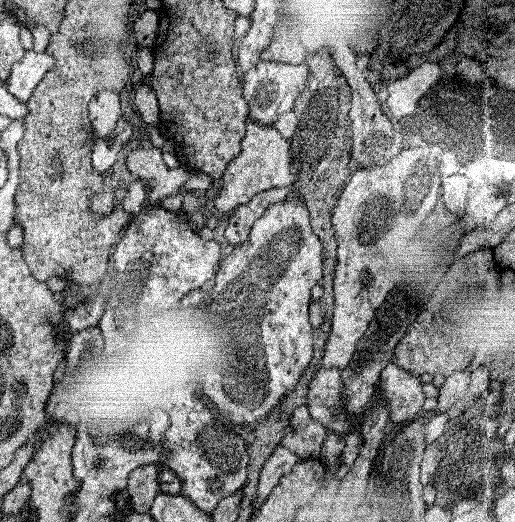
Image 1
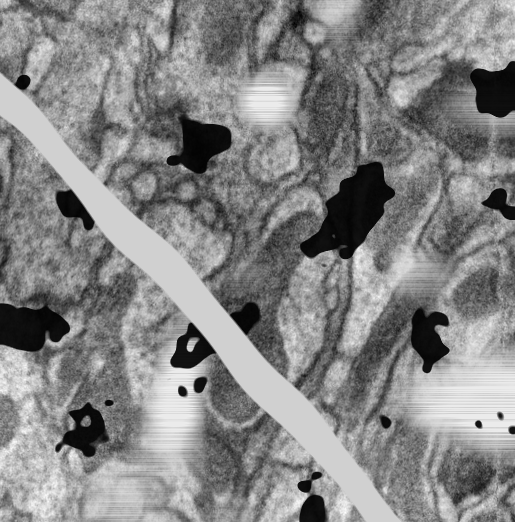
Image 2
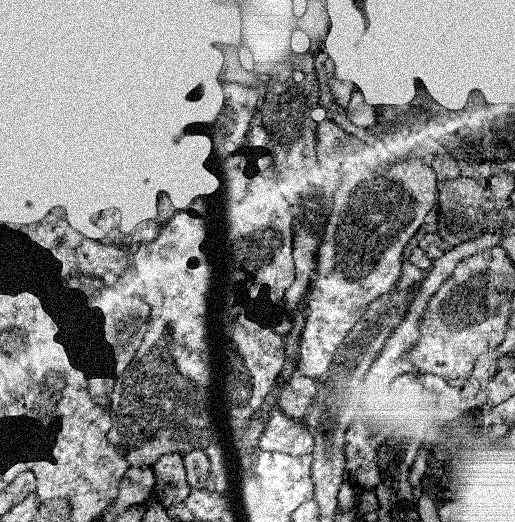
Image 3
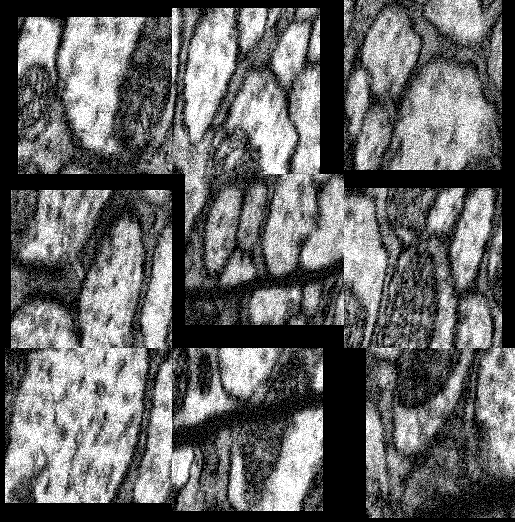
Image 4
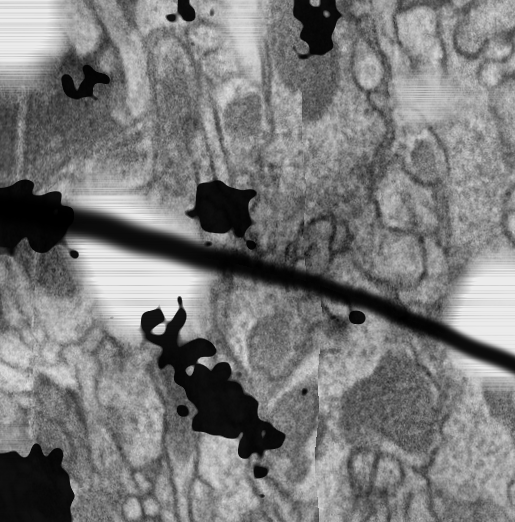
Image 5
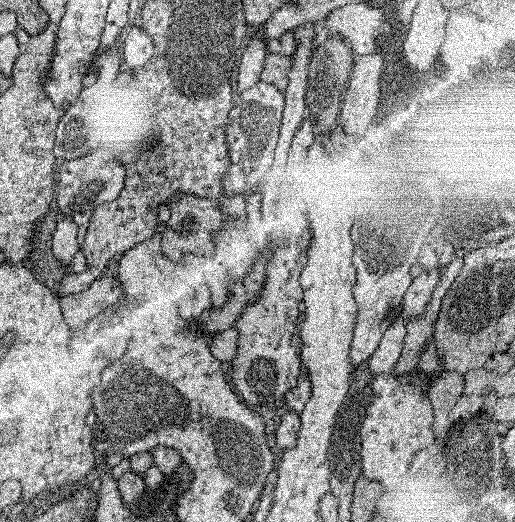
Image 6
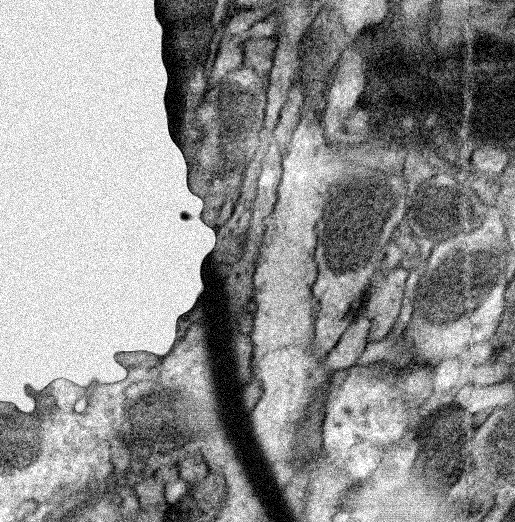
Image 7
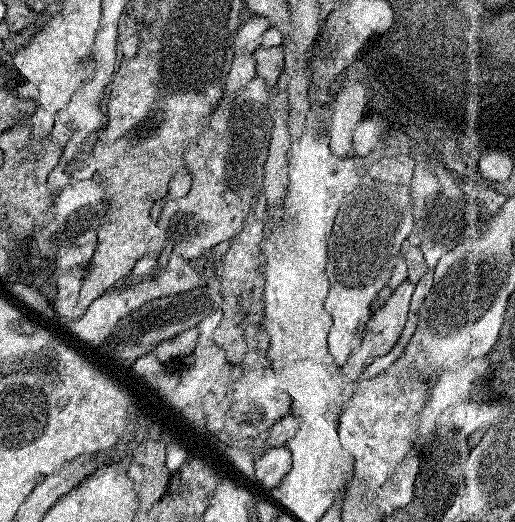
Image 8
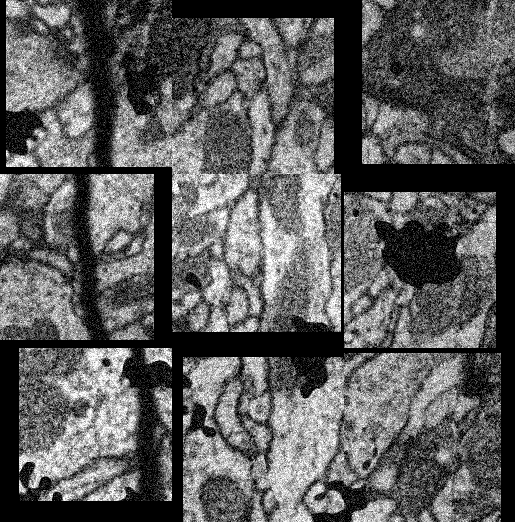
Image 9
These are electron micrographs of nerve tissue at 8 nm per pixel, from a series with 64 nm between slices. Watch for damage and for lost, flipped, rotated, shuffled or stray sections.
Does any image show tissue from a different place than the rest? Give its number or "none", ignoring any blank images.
4

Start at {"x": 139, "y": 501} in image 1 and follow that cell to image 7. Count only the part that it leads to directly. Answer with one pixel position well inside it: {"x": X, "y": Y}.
{"x": 167, "y": 473}

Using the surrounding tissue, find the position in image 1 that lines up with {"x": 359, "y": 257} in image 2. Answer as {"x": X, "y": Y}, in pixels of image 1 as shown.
{"x": 343, "y": 272}

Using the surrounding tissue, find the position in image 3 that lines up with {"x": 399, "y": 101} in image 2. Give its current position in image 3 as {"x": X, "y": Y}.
{"x": 364, "y": 118}

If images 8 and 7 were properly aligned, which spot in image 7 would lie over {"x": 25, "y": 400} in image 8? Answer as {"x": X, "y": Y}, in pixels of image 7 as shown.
{"x": 18, "y": 425}

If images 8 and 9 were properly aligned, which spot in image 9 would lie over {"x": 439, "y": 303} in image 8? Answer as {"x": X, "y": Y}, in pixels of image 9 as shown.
{"x": 423, "y": 308}

